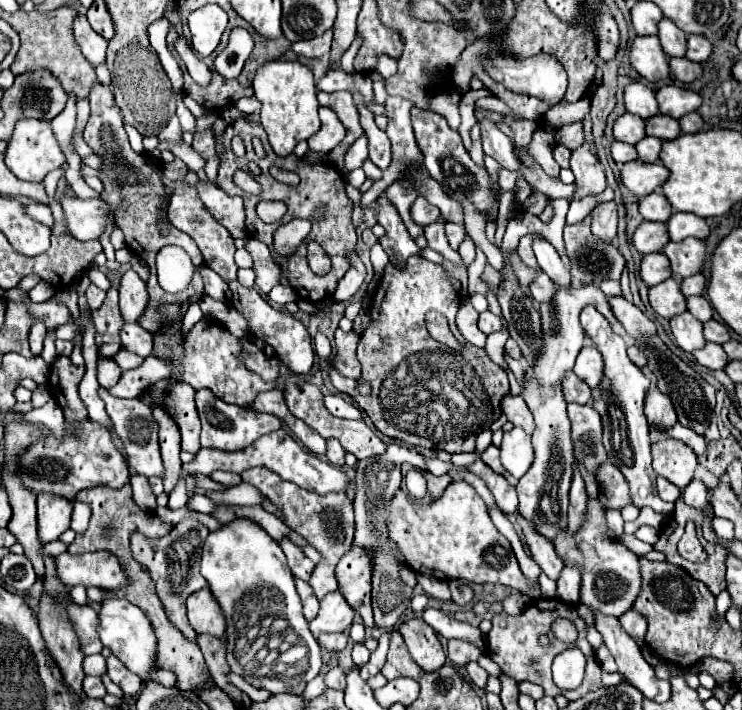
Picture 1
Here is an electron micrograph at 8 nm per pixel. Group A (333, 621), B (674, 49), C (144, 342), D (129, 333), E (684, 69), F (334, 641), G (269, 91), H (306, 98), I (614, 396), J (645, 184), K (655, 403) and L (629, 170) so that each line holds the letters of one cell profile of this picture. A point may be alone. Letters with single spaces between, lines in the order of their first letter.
A
B
C D
E
F
G H
I
J L
K

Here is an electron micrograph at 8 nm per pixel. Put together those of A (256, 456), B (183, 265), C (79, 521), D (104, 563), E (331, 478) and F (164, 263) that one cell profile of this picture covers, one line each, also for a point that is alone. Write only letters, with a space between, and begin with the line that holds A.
A E
B F
C
D

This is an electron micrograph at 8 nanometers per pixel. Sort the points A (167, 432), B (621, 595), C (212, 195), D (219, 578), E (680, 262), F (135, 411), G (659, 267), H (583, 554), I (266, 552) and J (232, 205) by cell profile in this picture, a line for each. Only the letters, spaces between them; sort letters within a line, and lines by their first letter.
A
B H
C J
D I
E
F
G

